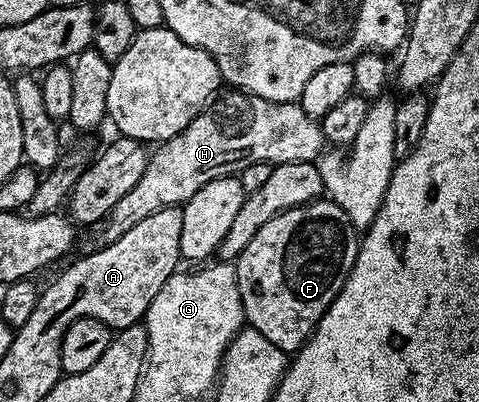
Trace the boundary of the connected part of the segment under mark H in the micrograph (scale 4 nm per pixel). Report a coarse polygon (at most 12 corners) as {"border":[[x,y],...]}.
{"border":[[226,89],[150,151],[87,252],[250,163],[315,162],[301,102]]}

